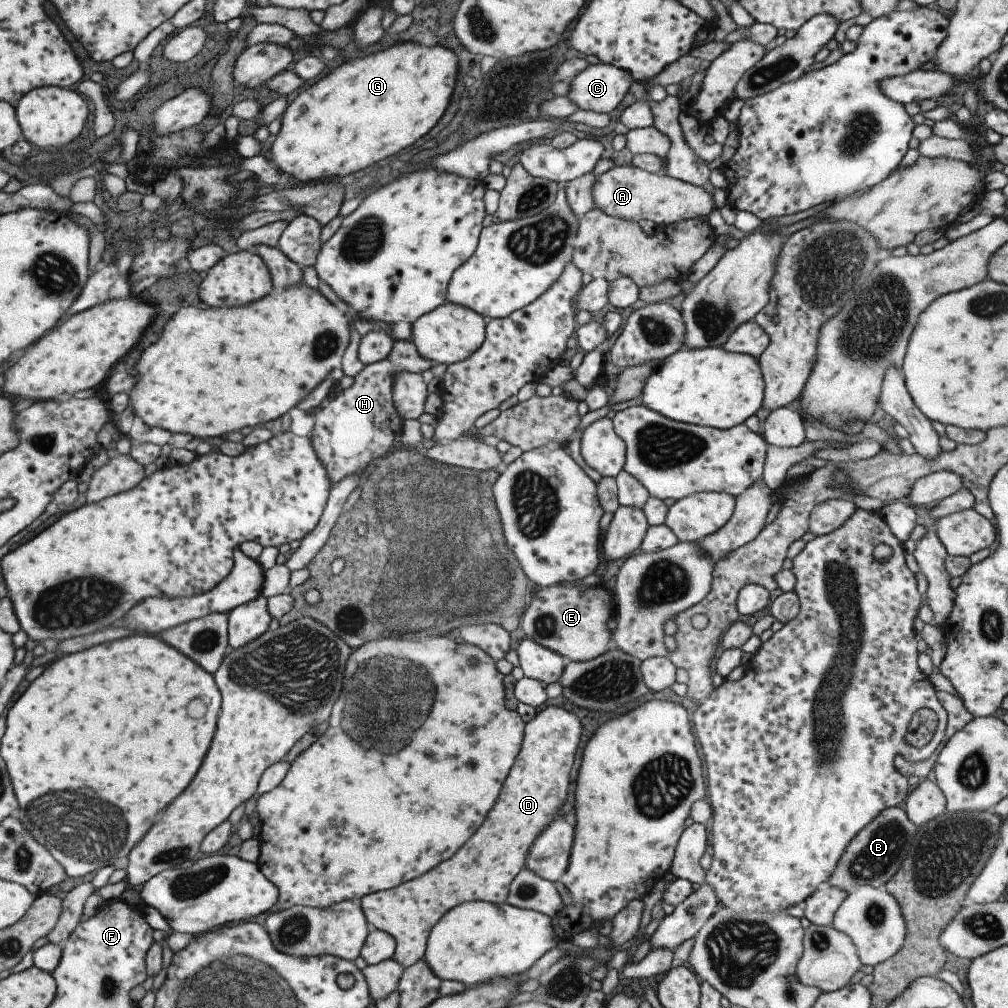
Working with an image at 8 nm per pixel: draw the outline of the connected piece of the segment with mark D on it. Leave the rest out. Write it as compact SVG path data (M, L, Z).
M552 705L537 711L533 718L524 724L521 750L517 753L513 766L501 785L493 808L485 816L483 824L473 832L473 836L449 860L437 864L417 878L409 879L387 890L369 893L356 900L369 927L387 932L393 937L395 950L392 958L399 966L404 969L424 957L426 940L431 928L454 906L469 900L487 901L493 904L505 903L509 884L524 868L531 844L543 832L543 828L558 817L557 812L566 798L569 771L577 752L579 736L581 736L581 724L573 713Z

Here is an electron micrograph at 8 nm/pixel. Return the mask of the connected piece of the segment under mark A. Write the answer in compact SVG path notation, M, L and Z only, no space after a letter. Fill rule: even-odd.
M633 165L614 166L601 173L593 183L591 196L593 207L607 216L635 222L643 218L659 227L694 218L706 219L714 209L712 198L703 187L665 176L664 173L651 174Z

